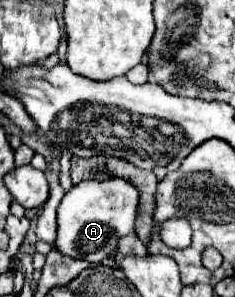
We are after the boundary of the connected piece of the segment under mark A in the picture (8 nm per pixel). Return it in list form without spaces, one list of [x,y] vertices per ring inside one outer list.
[[[108,178],[104,182],[86,180],[68,190],[56,212],[56,240],[54,248],[74,260],[88,260],[96,264],[108,258],[108,252],[118,244],[118,238],[134,232],[134,220],[138,212],[138,190],[122,180]]]

